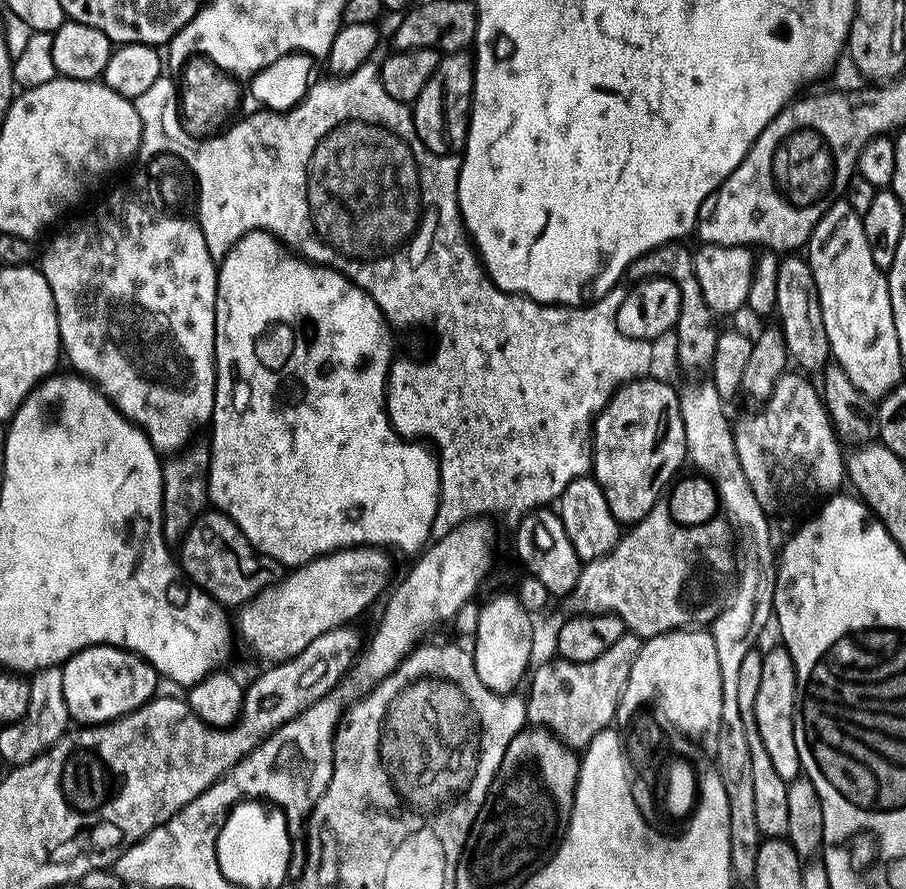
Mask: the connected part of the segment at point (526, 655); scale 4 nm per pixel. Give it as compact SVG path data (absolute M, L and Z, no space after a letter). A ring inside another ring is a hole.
M514 594L496 596L480 604L478 630L471 641L470 651L474 670L478 670L478 678L482 678L482 686L501 694L512 694L519 689L516 687L520 679L529 675L533 663L532 620L533 617L520 605Z

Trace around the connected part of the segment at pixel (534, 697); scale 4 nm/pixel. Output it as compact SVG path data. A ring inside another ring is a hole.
M626 634L618 638L606 654L598 654L598 658L590 662L572 664L569 660L551 658L545 664L537 663L530 676L532 685L526 691L527 723L545 728L570 749L583 750L594 734L615 721L618 702L630 678L630 666L634 666L634 658L640 653L641 643L641 637Z

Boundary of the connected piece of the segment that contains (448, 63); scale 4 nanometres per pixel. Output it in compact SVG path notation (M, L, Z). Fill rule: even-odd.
M467 51L441 55L439 66L434 74L430 74L430 82L422 86L422 94L418 94L411 105L416 136L434 154L450 156L464 147L468 137L468 119L472 113L475 69L473 57Z

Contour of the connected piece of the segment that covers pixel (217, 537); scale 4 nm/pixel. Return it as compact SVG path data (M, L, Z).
M206 510L199 516L184 539L179 541L178 563L191 583L232 610L247 604L282 578L281 564L261 554L225 512L215 510Z

